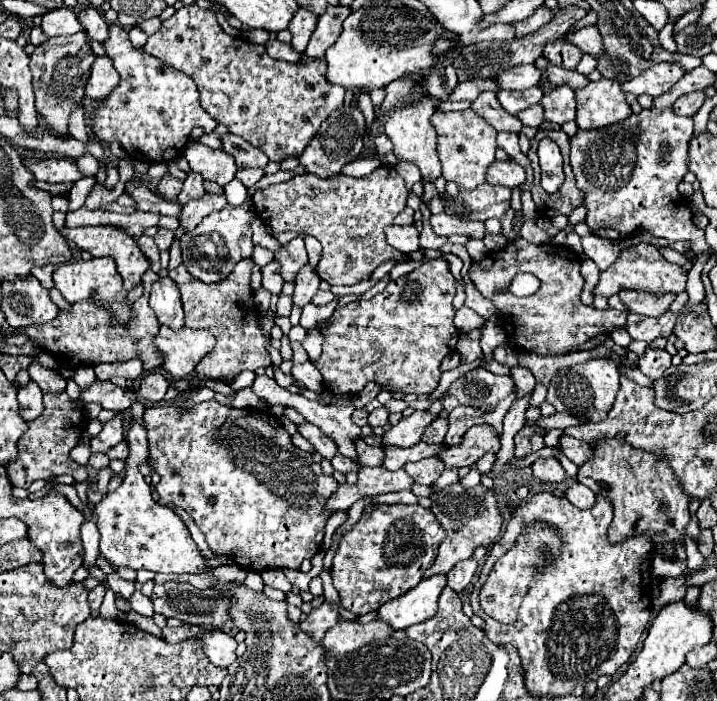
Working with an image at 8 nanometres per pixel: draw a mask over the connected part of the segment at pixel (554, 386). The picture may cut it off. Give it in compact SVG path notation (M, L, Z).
M592 358L584 364L558 370L548 384L546 402L550 402L558 412L568 412L578 418L586 418L590 422L600 422L602 418L606 418L608 410L614 404L616 392L620 388L618 380L620 370L612 358Z

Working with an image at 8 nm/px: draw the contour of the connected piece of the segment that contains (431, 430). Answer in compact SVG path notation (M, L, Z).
M438 418L428 426L428 430L424 432L422 440L428 442L428 444L440 444L440 442L444 442L446 432L448 432L448 420L446 418Z

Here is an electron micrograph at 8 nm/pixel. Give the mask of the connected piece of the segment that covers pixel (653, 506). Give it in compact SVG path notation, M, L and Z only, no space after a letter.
M622 434L598 442L594 454L586 464L578 468L578 482L592 488L612 500L614 520L608 526L610 542L620 542L630 534L648 532L656 546L660 544L684 544L686 524L690 520L688 494L678 486L678 478L660 454L646 454L644 450L634 450L622 438Z

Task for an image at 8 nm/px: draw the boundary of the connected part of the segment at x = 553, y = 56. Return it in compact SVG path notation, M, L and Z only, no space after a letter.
M554 40L554 42L548 42L544 46L544 56L552 64L556 64L560 68L576 70L576 66L578 66L578 62L582 58L582 52L574 44L570 44L566 40Z

